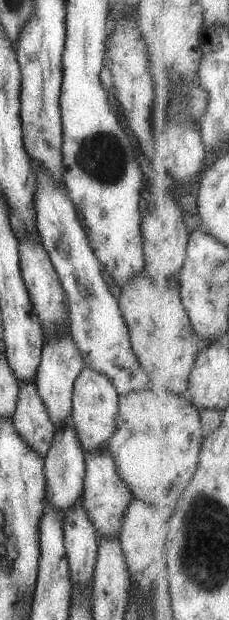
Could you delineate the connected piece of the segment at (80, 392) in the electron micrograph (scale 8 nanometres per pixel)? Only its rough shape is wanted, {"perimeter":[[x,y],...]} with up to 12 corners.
{"perimeter":[[90,367],[76,375],[70,419],[84,452],[107,447],[118,395]]}

